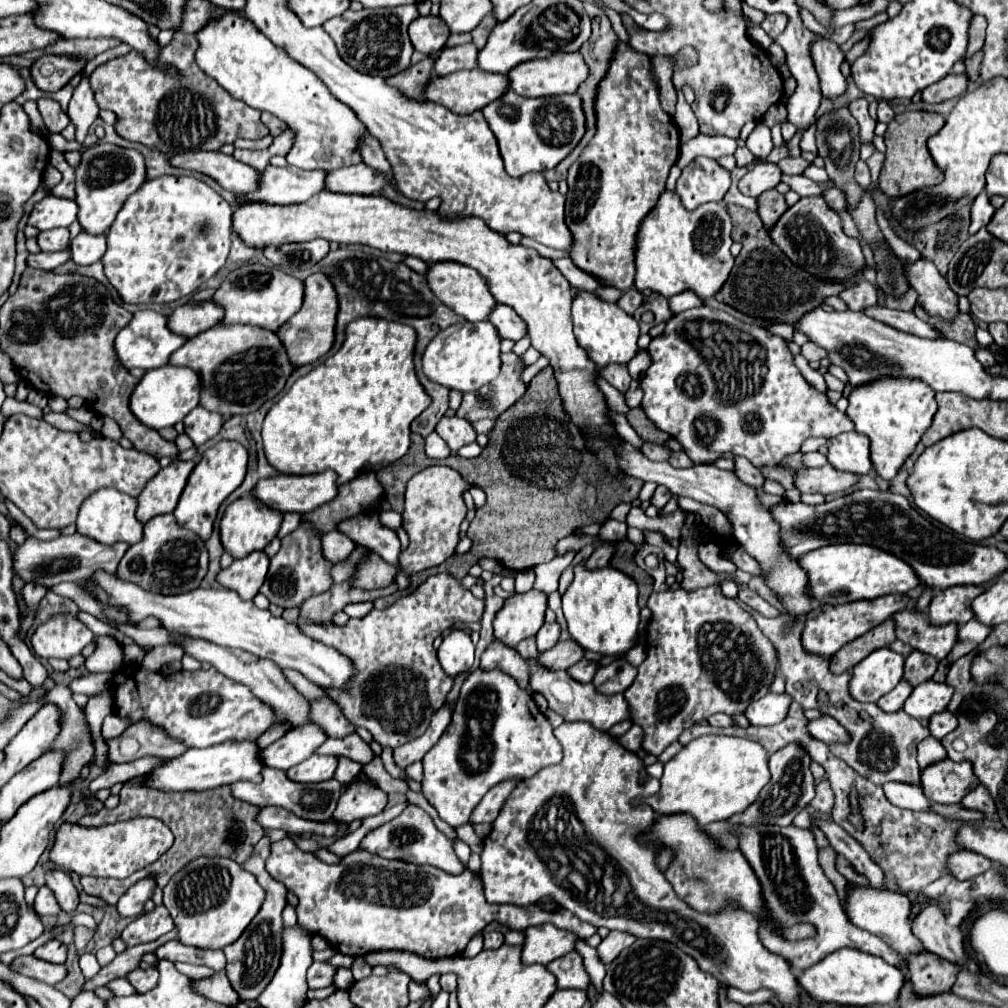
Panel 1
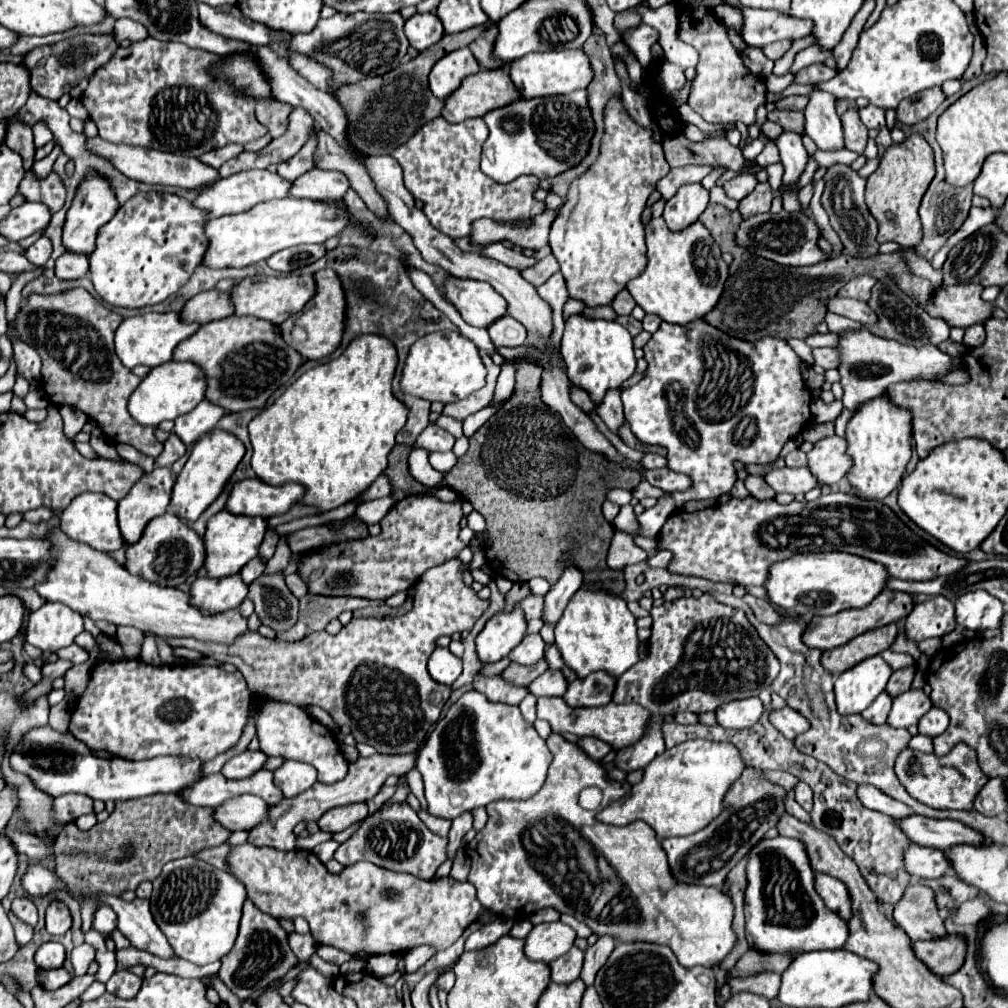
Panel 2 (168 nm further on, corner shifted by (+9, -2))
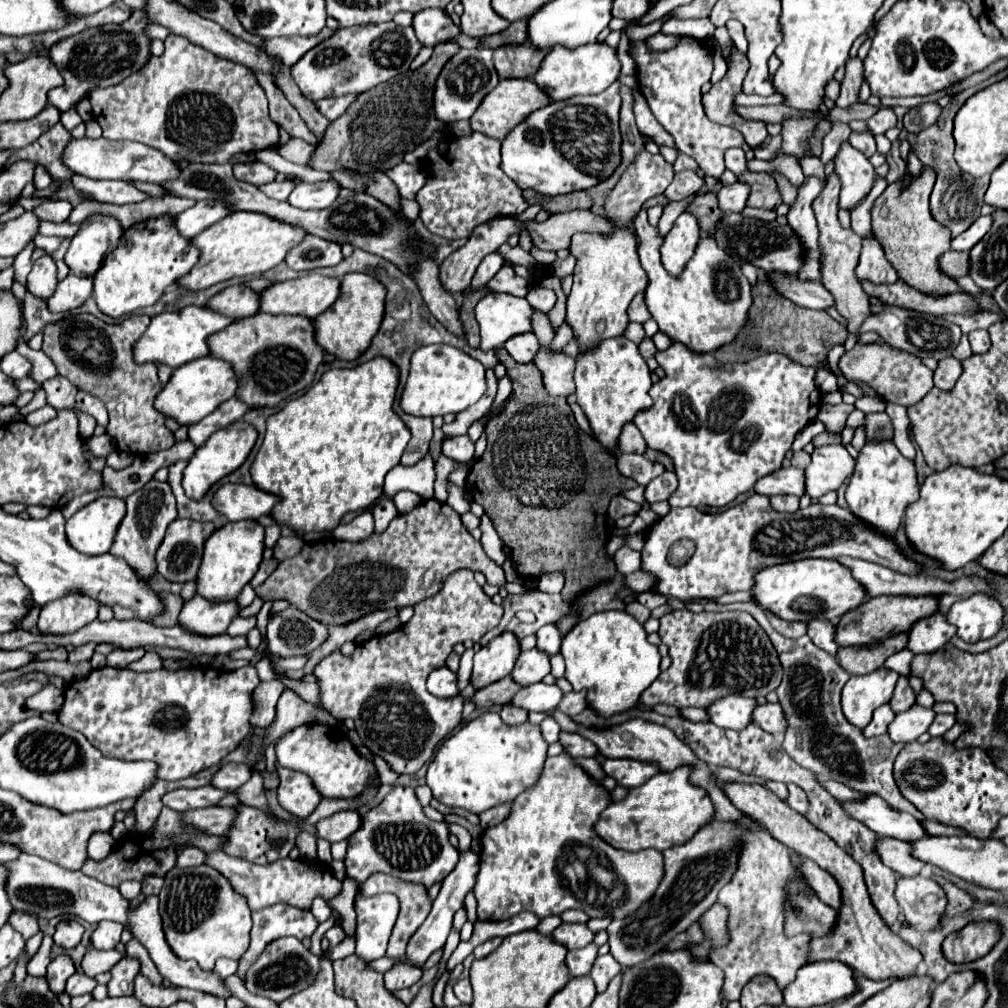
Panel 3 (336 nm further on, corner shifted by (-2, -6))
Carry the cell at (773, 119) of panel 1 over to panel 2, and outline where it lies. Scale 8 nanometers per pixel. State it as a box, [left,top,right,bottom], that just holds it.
[768,110,804,136]

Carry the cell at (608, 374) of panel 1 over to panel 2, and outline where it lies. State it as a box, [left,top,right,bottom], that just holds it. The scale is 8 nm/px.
[596,390,624,434]

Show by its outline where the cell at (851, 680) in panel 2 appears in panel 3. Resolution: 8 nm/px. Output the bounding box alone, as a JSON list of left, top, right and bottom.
[841,666,899,728]

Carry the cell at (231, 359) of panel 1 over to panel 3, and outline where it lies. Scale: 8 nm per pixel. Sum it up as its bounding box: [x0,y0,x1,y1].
[207,312,323,408]

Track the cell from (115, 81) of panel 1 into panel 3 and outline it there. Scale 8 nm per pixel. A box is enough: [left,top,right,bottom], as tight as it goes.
[89,34,279,164]

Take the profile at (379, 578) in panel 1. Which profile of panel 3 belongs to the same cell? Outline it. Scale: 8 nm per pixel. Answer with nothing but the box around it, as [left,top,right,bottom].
[255,500,505,624]

